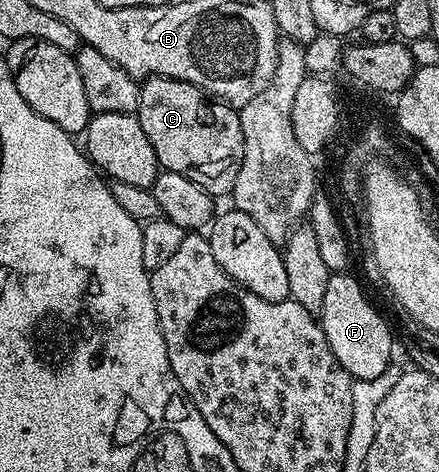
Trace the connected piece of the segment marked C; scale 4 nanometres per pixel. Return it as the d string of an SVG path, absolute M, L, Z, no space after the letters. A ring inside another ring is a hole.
M146 77L140 85L134 116L142 123L146 139L150 139L161 170L186 175L210 194L231 194L244 154L242 123L233 106L209 97L189 81Z

